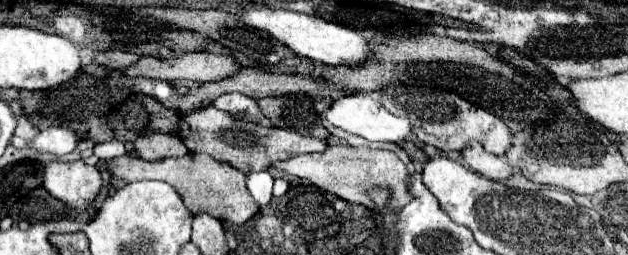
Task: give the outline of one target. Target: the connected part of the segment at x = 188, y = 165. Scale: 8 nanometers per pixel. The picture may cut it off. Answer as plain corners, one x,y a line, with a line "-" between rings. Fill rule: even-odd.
187,153
185,157
179,157
179,159
167,157
167,159
159,159
159,161
145,161
141,157
123,155
123,157
109,159
107,171
113,177
123,179
125,183
139,181
139,179
159,179
159,181
169,183
179,193
179,197
183,199
183,203
187,205
187,209
193,215
207,213
219,221
243,225
259,211
257,203
253,203
253,197
245,185
245,175
239,169
225,165
225,163
219,163
207,155

